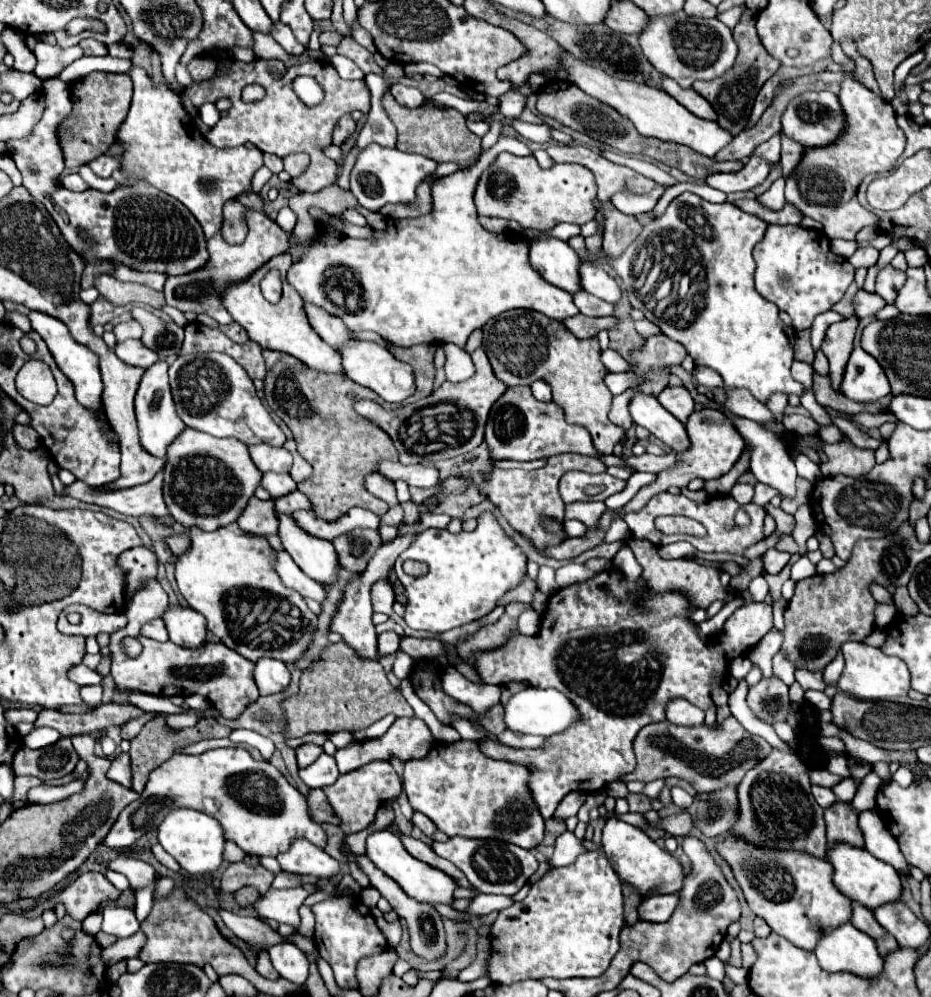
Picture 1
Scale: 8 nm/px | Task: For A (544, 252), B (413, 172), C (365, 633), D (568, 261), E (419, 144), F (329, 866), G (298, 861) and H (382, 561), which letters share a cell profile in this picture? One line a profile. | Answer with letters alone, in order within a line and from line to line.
A D
B
C H
E
F G

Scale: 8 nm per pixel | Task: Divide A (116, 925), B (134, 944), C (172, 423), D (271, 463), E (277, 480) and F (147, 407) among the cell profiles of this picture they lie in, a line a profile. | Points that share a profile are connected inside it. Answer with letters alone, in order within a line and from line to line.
A
B
C F
D
E

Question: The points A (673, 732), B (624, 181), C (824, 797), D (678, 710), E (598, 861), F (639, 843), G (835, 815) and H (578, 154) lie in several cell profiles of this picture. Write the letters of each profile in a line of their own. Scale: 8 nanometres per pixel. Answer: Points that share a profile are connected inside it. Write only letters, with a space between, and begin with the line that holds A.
A
B H
C
D
E
F
G

